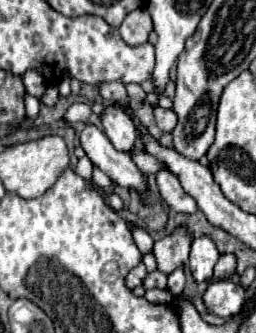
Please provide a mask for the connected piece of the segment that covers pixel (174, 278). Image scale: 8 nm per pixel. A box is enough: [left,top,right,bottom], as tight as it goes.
[168,268,184,294]

